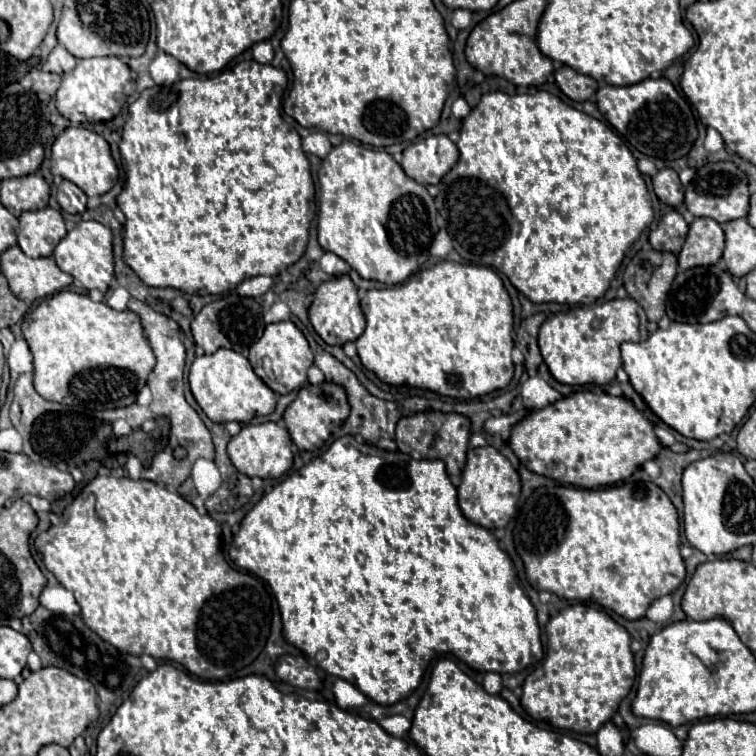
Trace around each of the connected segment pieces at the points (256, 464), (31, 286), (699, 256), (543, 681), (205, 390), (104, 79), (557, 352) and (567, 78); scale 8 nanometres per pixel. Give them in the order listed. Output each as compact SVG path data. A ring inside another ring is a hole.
M261 422L261 424L247 424L243 426L243 430L231 438L229 446L227 446L229 458L233 462L233 466L253 478L281 478L291 466L293 466L293 452L291 452L291 438L287 428L281 428L275 422Z
M11 246L3 252L1 272L7 276L13 294L25 302L53 296L73 282L53 258L29 258L19 246Z
M697 218L679 252L679 266L713 266L723 254L723 230L713 218Z
M573 604L561 610L547 624L547 656L543 664L527 676L521 706L533 720L547 720L555 728L579 734L595 734L603 722L611 720L619 702L635 682L635 662L629 632L603 610Z
M221 348L211 356L203 354L195 358L189 372L189 386L201 410L219 424L231 420L247 424L255 416L271 414L277 404L275 392L253 372L249 360L243 354L227 348Z
M115 56L87 58L87 60L79 60L75 70L71 70L69 74L63 74L61 88L55 94L55 104L59 114L71 120L73 124L109 122L121 112L123 104L133 92L135 92L135 82L125 62L121 62Z
M615 298L589 308L573 308L545 320L539 330L539 348L553 378L561 384L607 384L621 366L619 346L625 340L643 342L649 336L647 316L633 298Z
M563 66L555 72L555 82L563 90L563 94L575 102L589 100L597 90L597 82L591 76L579 74L569 66Z

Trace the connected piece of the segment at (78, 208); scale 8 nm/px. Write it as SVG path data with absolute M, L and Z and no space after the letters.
M61 180L61 184L57 186L57 202L59 202L59 206L65 212L69 212L69 214L81 214L81 212L85 212L87 196L73 182Z

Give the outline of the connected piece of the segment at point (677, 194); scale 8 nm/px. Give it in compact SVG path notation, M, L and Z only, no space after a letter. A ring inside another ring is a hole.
M663 168L653 176L653 190L661 202L677 208L683 204L683 186L675 170Z

